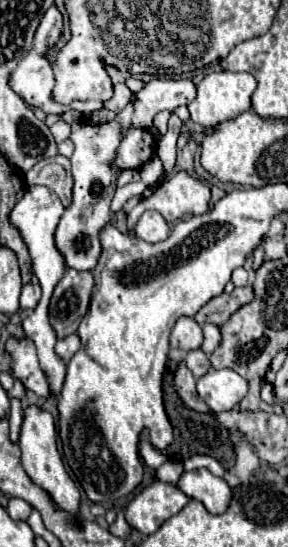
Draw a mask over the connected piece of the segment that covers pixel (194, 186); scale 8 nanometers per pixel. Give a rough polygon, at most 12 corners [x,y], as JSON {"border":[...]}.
{"border":[[186,171],[153,208],[167,222],[209,210],[209,188]]}

